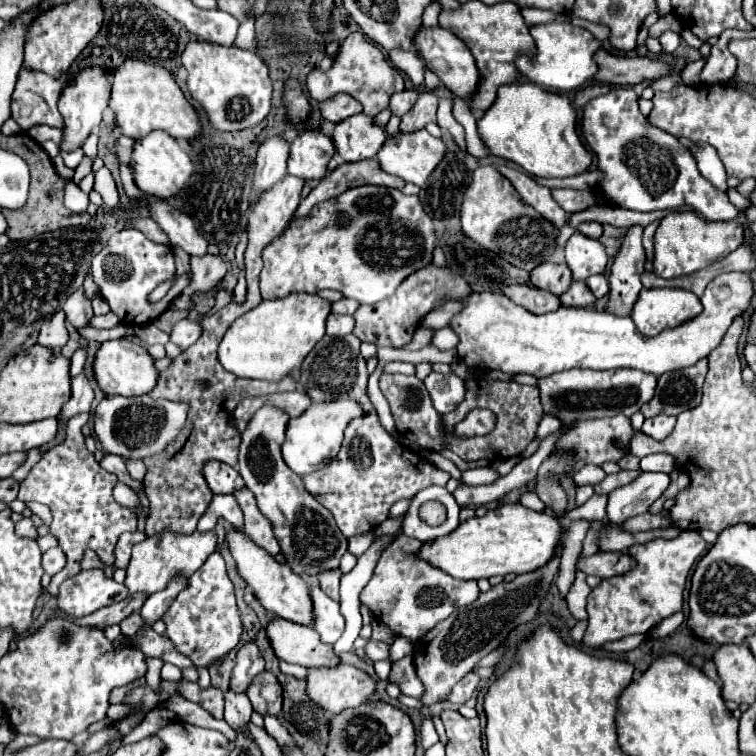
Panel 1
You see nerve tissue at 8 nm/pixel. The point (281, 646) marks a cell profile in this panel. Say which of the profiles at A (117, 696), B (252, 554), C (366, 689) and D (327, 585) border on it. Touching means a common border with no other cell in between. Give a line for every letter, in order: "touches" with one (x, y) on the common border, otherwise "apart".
A: apart
B: touches (293, 622)
C: touches (323, 666)
D: apart

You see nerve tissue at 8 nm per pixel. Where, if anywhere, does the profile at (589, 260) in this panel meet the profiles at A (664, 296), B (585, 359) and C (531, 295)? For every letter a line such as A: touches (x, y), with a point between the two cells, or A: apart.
A: apart
B: apart
C: apart

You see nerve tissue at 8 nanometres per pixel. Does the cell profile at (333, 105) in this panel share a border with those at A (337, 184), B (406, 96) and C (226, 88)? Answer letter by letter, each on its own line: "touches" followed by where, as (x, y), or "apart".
A: apart
B: apart
C: apart

